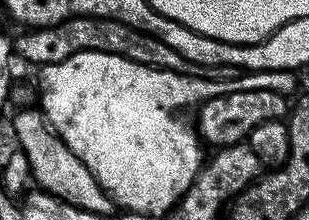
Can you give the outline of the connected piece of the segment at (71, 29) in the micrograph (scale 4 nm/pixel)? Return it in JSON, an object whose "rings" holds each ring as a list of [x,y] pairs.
{"rings":[[[69,18],[58,26],[29,28],[24,33],[25,35],[21,39],[16,39],[16,53],[18,55],[21,53],[27,61],[37,62],[36,64],[41,66],[59,64],[71,57],[72,54],[79,52],[103,52],[104,54],[118,54],[144,66],[154,66],[156,70],[174,70],[176,74],[191,76],[199,80],[233,83],[239,77],[238,67],[195,64],[191,60],[179,56],[179,52],[175,52],[175,48],[163,44],[163,40],[154,38],[146,31],[137,30],[134,26],[125,26],[113,18]]]}

